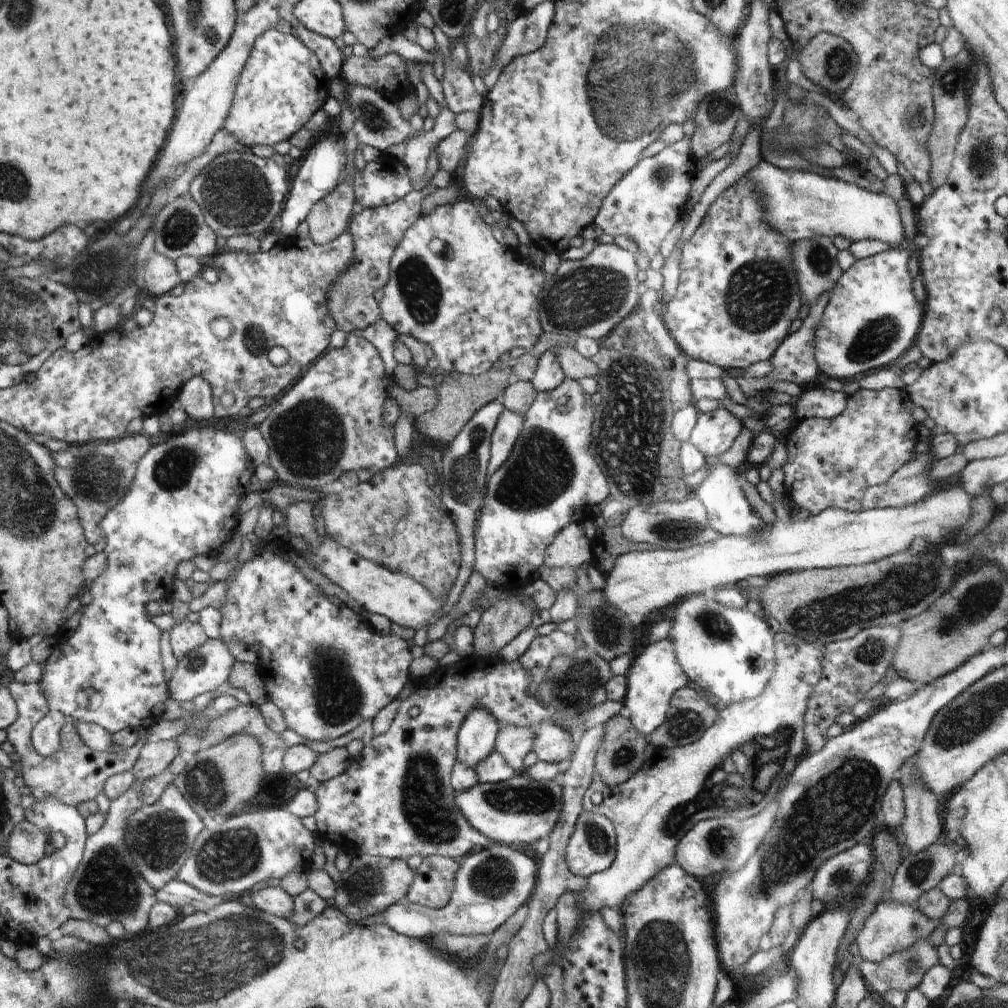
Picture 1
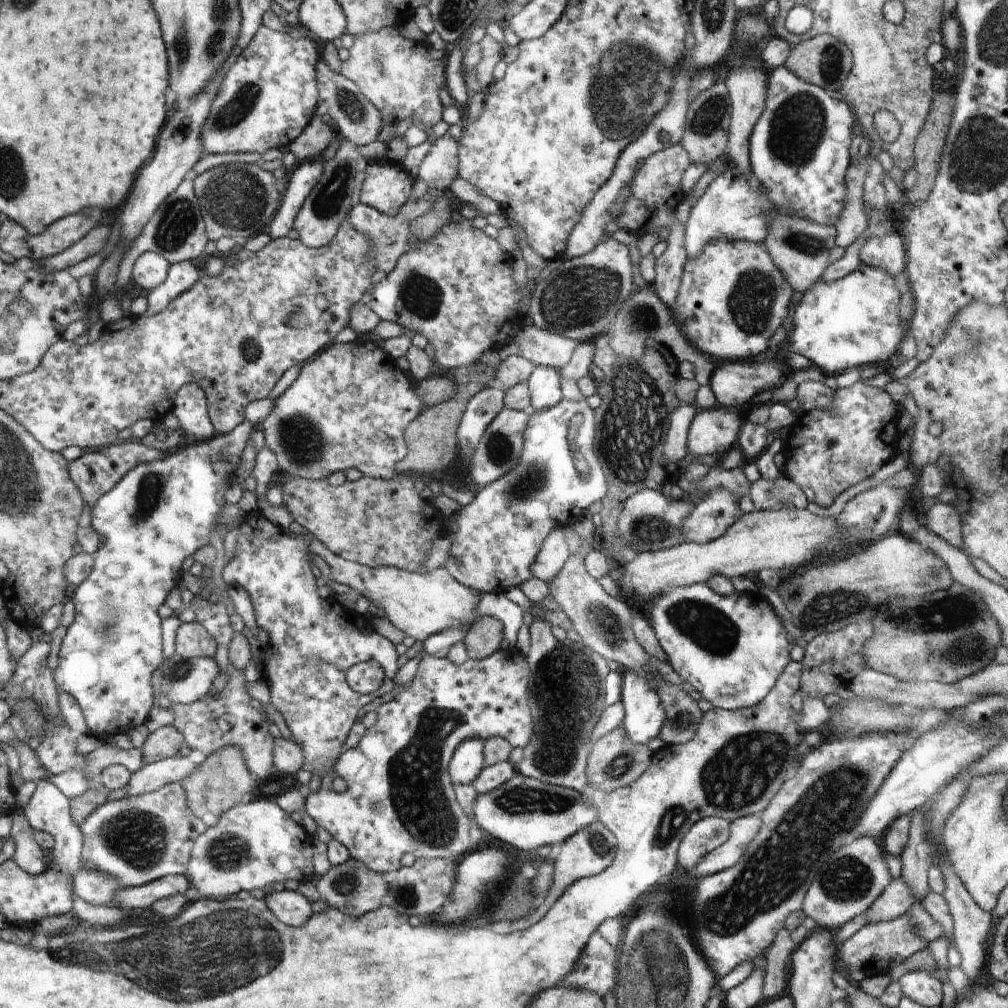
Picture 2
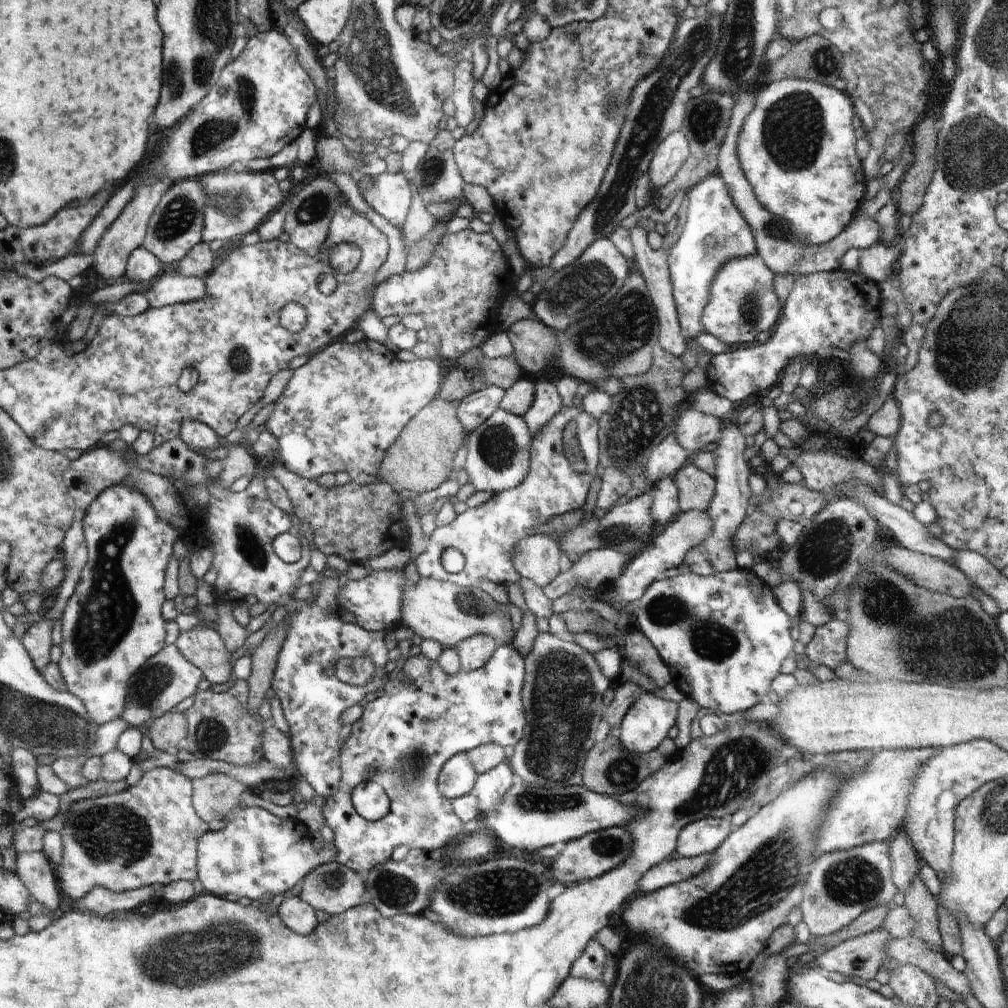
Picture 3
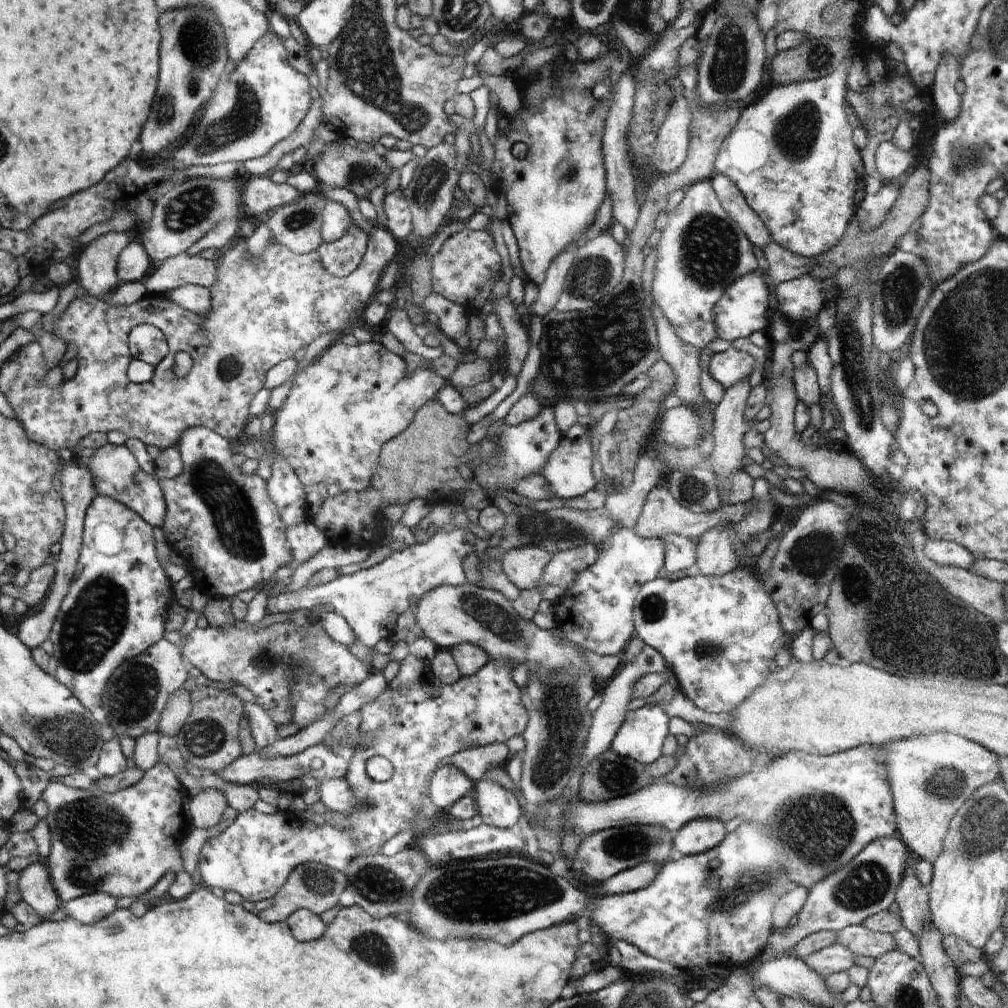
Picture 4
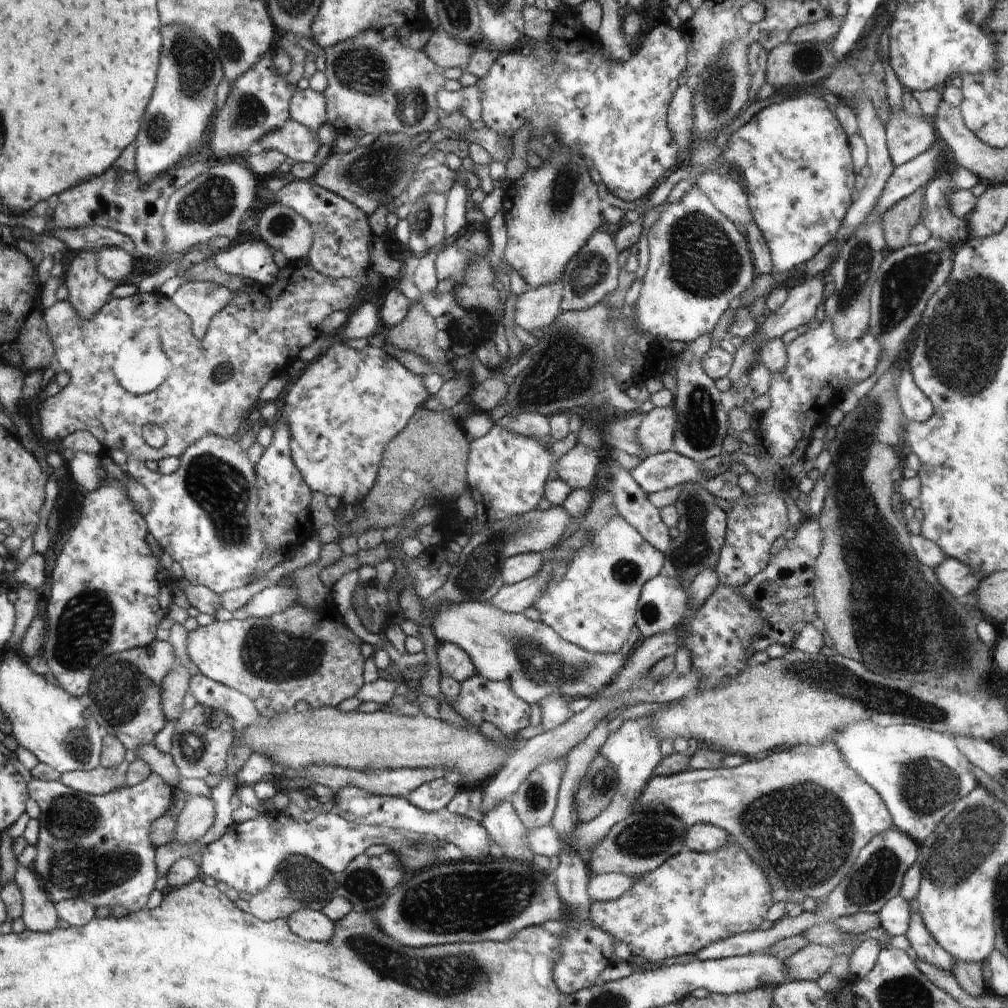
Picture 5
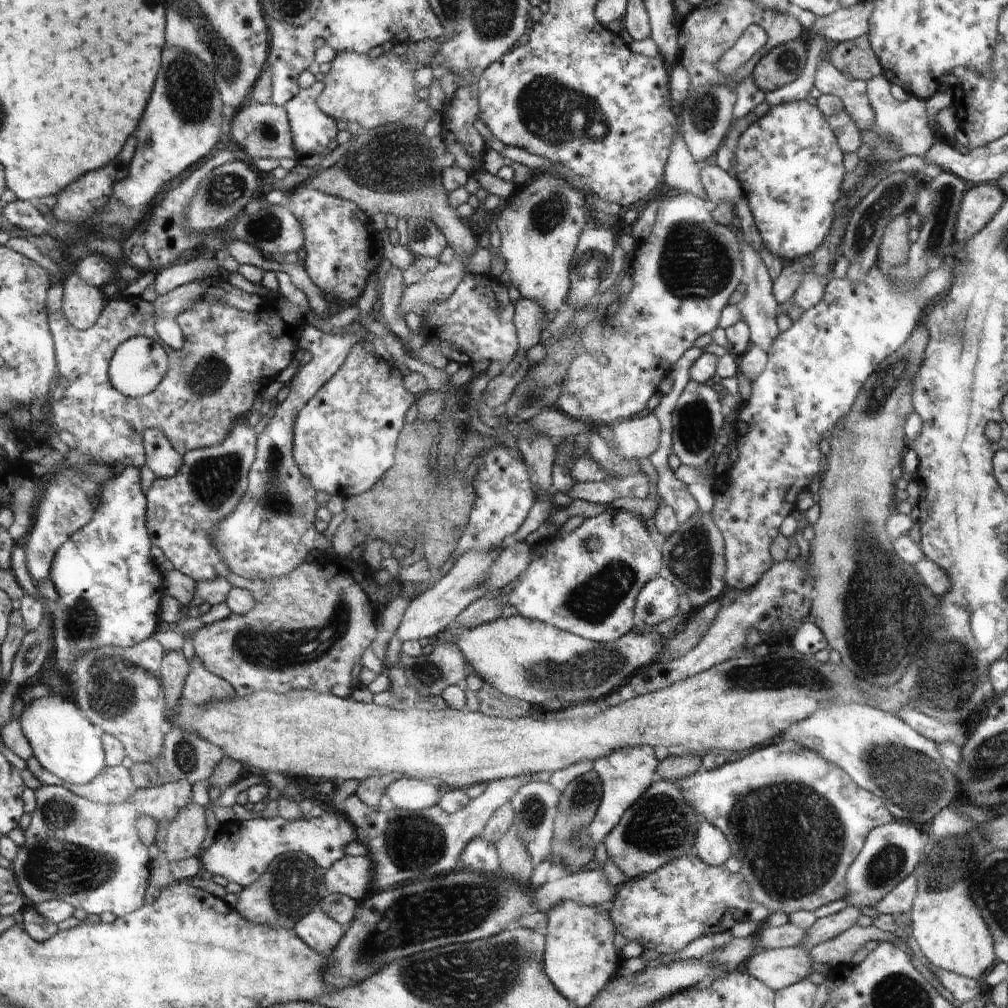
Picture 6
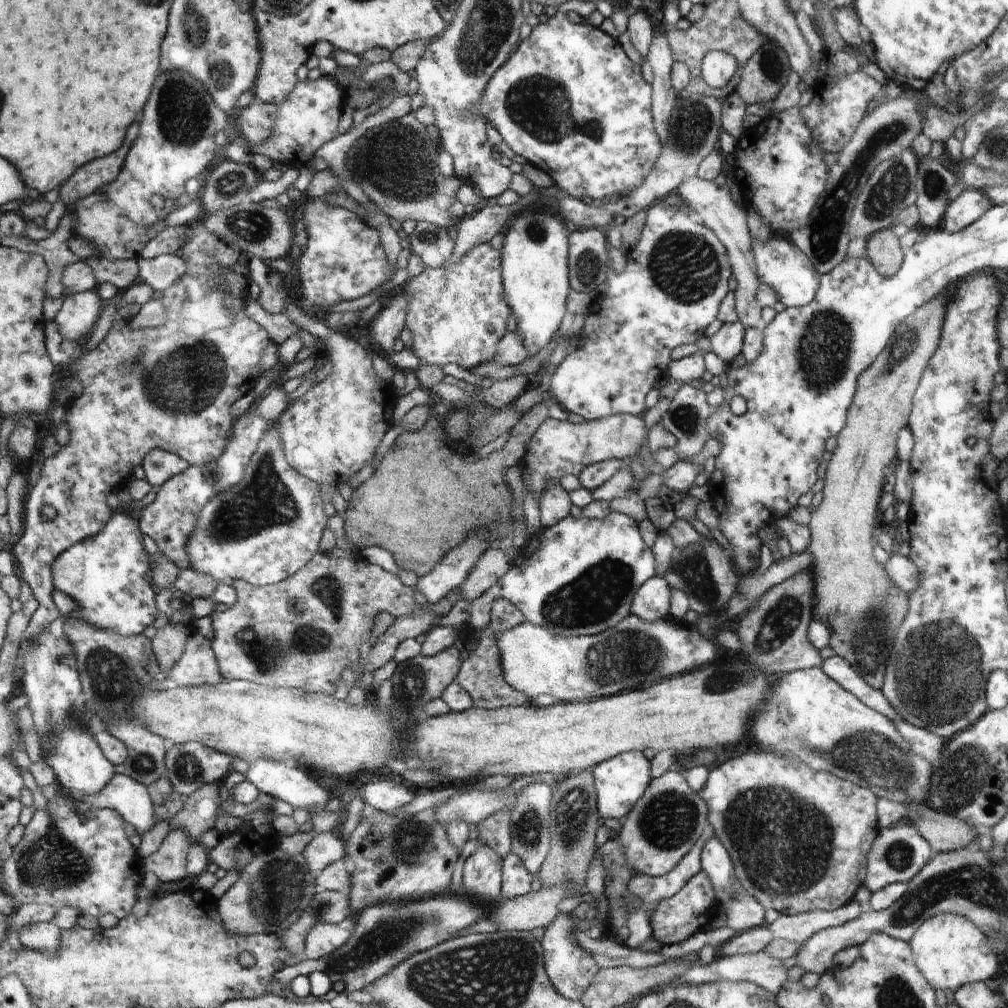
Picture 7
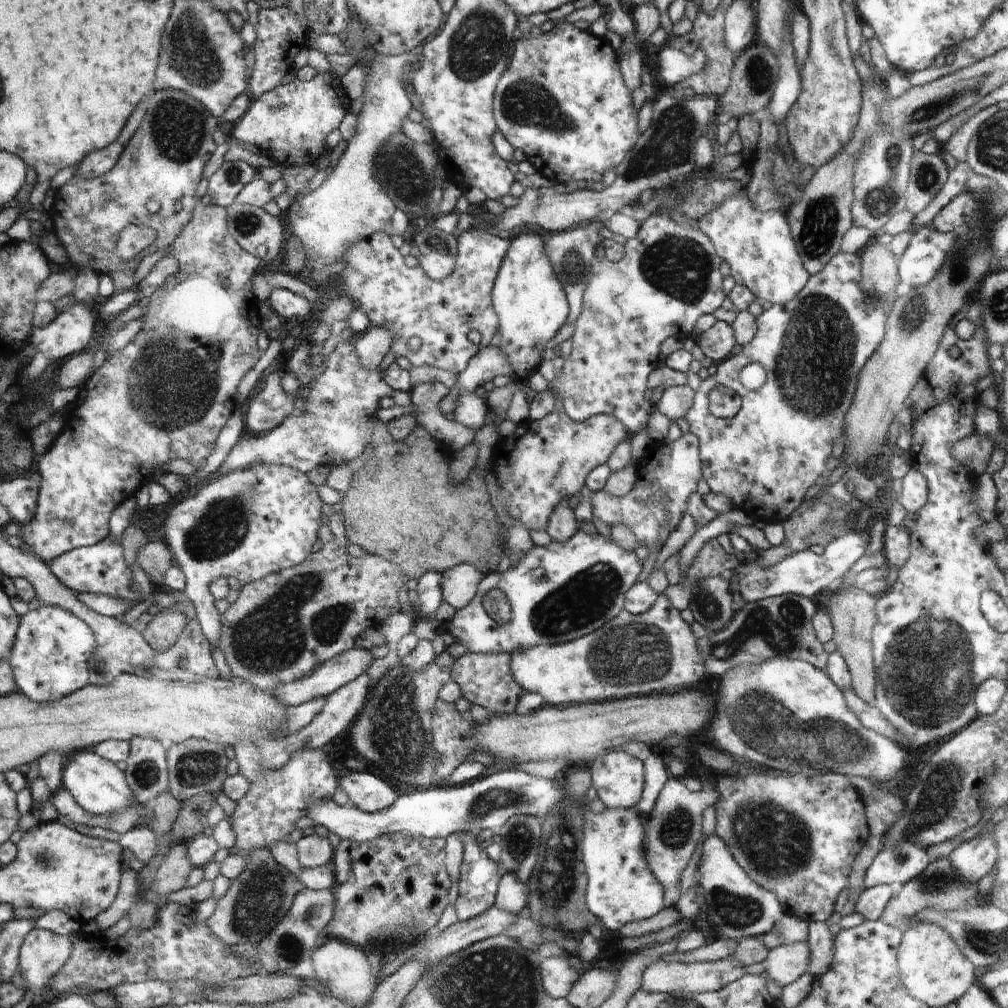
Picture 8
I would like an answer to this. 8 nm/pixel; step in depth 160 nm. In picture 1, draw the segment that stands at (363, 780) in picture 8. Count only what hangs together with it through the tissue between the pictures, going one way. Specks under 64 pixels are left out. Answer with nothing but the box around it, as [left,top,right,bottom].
[457,705,500,766]

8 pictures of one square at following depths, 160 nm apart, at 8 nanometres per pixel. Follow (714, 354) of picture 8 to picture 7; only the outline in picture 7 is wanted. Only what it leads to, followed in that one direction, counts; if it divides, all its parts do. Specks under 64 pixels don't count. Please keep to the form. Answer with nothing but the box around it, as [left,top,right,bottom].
[710,321,745,364]

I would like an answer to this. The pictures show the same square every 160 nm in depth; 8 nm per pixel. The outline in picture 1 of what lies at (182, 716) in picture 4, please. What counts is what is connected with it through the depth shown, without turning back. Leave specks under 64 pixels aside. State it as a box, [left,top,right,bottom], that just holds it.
[131,738,181,780]

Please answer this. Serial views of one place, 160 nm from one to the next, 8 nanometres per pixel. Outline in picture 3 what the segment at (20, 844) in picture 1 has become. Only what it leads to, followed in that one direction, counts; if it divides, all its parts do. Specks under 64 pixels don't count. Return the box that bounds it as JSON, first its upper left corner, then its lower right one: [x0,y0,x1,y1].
[15,851,60,911]

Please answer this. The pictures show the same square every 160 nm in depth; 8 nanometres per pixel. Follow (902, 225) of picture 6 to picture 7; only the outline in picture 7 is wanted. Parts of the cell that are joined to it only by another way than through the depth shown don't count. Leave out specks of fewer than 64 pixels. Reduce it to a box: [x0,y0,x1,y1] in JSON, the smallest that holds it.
[865,228,904,277]

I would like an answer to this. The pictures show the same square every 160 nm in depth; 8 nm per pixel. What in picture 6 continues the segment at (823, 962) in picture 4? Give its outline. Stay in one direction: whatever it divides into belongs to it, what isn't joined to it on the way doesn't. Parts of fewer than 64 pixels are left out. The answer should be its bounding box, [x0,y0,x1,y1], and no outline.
[740,947,813,992]

